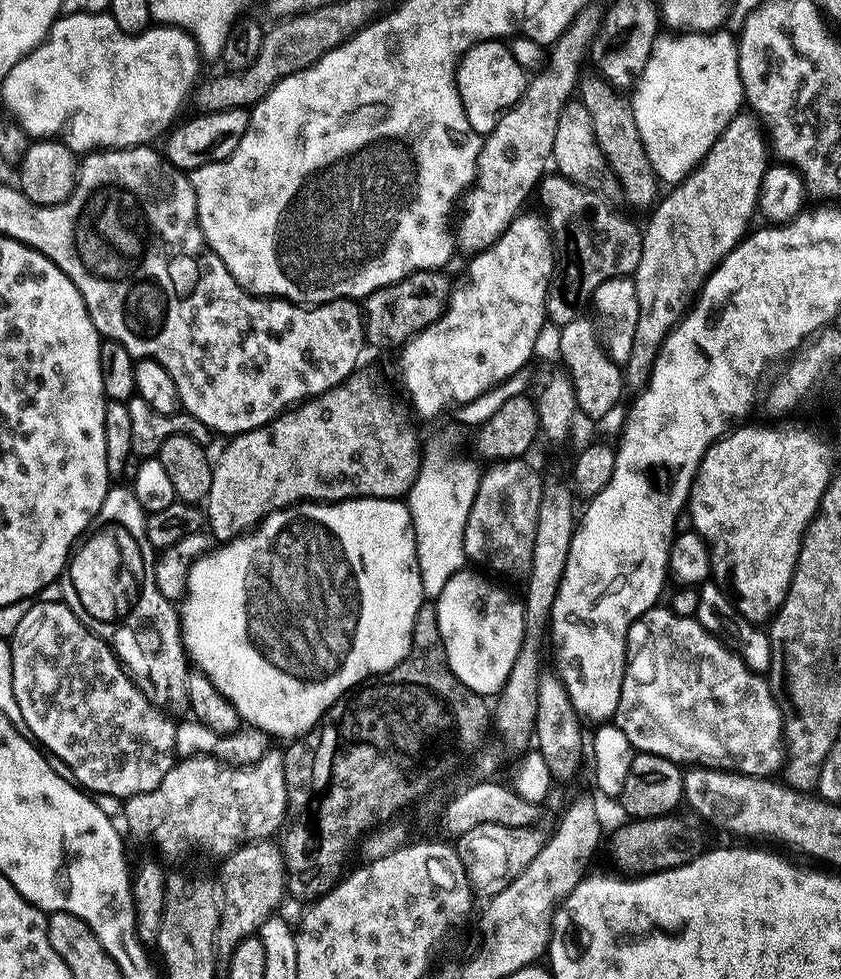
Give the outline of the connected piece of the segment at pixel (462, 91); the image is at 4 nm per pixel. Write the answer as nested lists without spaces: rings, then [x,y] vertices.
[[[503,39],[483,40],[466,50],[456,66],[456,92],[462,98],[470,126],[481,134],[492,132],[505,112],[520,101],[529,79],[529,73],[514,60],[509,45]]]

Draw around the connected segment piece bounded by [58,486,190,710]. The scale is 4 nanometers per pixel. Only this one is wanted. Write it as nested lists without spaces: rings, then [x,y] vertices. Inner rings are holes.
[[[109,487],[98,514],[94,514],[90,526],[86,526],[79,540],[72,545],[68,562],[58,581],[62,586],[63,603],[95,636],[101,636],[110,645],[117,660],[124,665],[128,675],[136,681],[149,702],[165,710],[183,709],[188,703],[186,678],[190,671],[190,661],[184,650],[180,612],[173,601],[162,598],[162,590],[158,590],[154,582],[158,552],[150,546],[150,538],[146,538],[148,516],[144,507],[132,493],[131,487],[122,487]]]

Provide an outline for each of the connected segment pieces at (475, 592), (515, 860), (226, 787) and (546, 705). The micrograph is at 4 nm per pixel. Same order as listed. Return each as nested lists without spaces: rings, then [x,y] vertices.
[[[461,570],[446,582],[440,596],[435,597],[436,617],[438,618],[438,630],[442,634],[442,642],[446,650],[448,665],[453,674],[464,683],[467,688],[474,690],[485,698],[492,698],[504,687],[504,683],[510,676],[510,670],[514,667],[518,658],[519,648],[523,642],[523,616],[524,605],[516,600],[504,588],[491,584],[487,575],[479,571],[468,572]]]
[[[483,824],[455,837],[454,847],[458,858],[462,858],[462,866],[466,870],[466,878],[473,893],[477,897],[489,898],[504,890],[514,878],[518,878],[518,874],[521,874],[542,850],[545,839],[546,832],[543,832],[540,826],[511,828],[497,824]]]
[[[269,750],[254,763],[239,766],[199,754],[177,759],[154,790],[123,801],[122,816],[128,819],[130,831],[149,836],[164,852],[180,852],[191,844],[201,844],[212,852],[227,854],[251,840],[275,837],[287,811],[284,753]]]
[[[552,670],[541,671],[537,688],[537,712],[534,731],[535,747],[546,758],[546,766],[550,766],[553,781],[568,780],[580,766],[580,759],[586,756],[586,732],[582,718],[574,710],[574,702],[570,702],[570,694],[560,677]]]

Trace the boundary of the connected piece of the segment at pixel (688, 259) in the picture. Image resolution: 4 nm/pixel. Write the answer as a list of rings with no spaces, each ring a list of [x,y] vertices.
[[[741,110],[728,123],[726,130],[722,130],[714,146],[710,146],[710,150],[700,159],[692,173],[681,184],[675,185],[665,200],[663,197],[651,209],[652,217],[649,218],[648,225],[645,223],[642,228],[642,258],[634,273],[640,313],[638,326],[634,329],[634,346],[626,365],[626,380],[629,385],[640,386],[647,381],[664,339],[688,311],[700,285],[744,239],[752,215],[755,217],[758,212],[758,194],[769,163],[770,144],[766,139],[764,124],[751,111]]]

